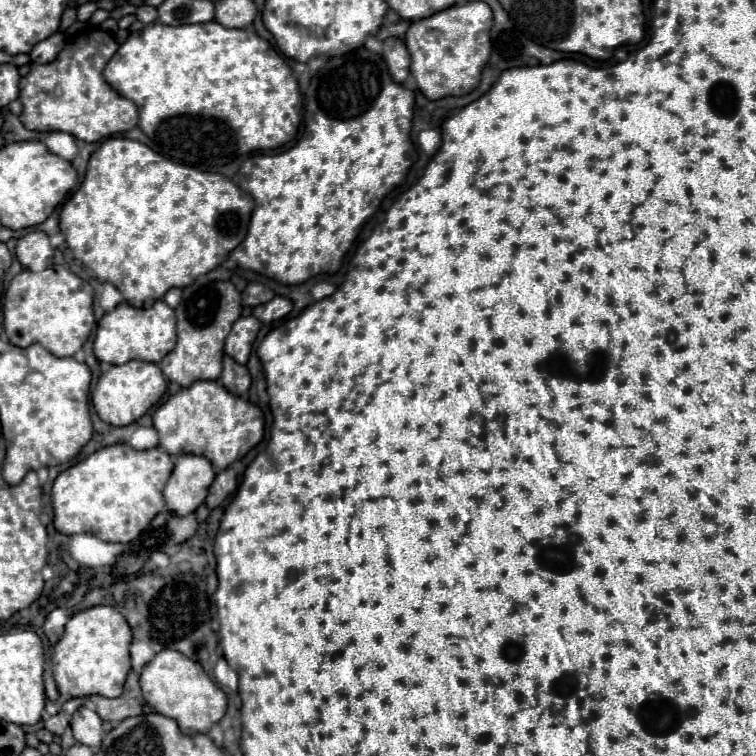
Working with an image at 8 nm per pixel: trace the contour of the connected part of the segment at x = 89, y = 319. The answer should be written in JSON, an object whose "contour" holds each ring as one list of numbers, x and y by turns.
{"contour":[[50,266,44,272,22,270,12,278,4,300,4,330,14,346,42,344,56,358,74,356,88,340,96,320,92,314,94,292,88,282,64,266]]}

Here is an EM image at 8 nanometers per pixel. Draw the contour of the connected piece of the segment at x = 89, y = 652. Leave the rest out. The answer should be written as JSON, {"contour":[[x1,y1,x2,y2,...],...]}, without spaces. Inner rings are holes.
{"contour":[[96,606,74,614,66,624,62,640,54,646,52,656,54,680,60,694,68,698,84,698,92,694,118,698,130,672,130,642,130,626,114,608]]}

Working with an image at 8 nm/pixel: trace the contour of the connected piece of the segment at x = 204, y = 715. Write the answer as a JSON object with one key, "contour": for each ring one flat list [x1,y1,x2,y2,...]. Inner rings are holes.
{"contour":[[162,650,150,664,144,666,140,674,140,688,146,704,154,712,176,720,184,734,206,734,226,714,228,696,224,694,224,690,220,690,210,680,210,676,198,662,188,660,176,650]]}

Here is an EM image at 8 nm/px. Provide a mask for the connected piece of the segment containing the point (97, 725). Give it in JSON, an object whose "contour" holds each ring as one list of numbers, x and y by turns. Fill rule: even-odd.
{"contour":[[88,706,80,708,72,718,72,732,74,738,80,744,86,746,100,746,104,730,102,730,102,718]]}

